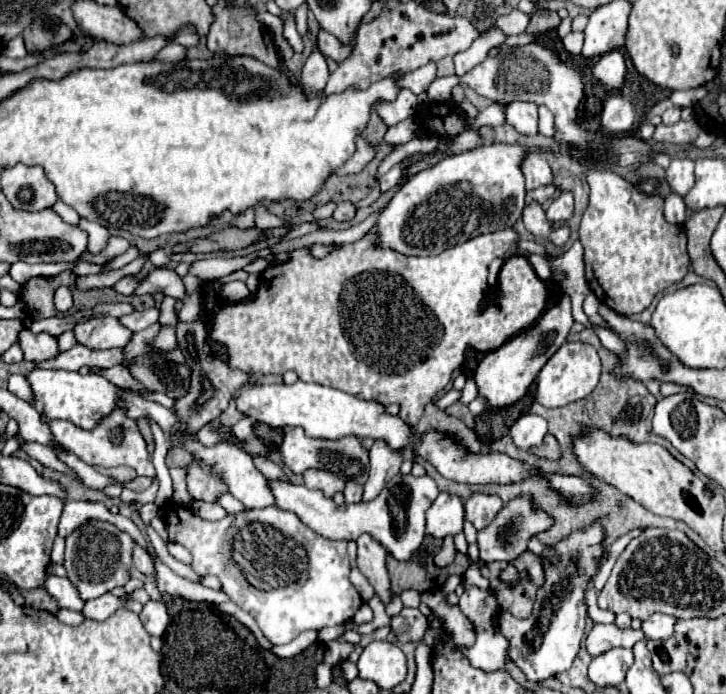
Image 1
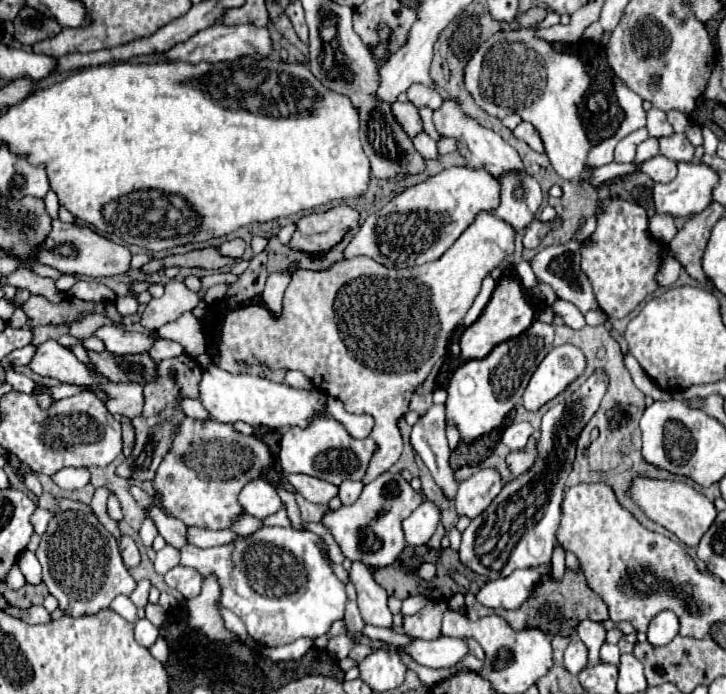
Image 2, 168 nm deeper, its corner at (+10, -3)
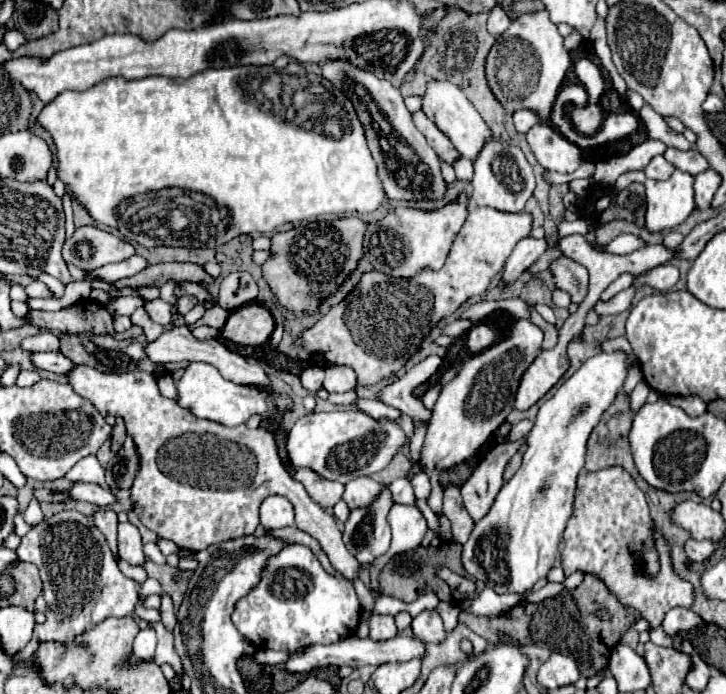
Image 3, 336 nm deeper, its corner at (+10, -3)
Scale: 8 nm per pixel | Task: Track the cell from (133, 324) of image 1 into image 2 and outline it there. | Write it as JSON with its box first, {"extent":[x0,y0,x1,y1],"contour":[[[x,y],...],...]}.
{"extent":[141,280,199,332],"contour":[[[169,280],[165,286],[165,296],[159,300],[151,300],[145,306],[145,312],[141,316],[141,326],[149,332],[159,330],[163,324],[177,320],[183,312],[193,310],[197,306],[199,298],[195,292],[191,292],[183,282]]]}

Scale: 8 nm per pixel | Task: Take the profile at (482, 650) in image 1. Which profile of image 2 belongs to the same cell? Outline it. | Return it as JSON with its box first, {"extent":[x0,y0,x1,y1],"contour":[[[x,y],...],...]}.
{"extent":[397,636,469,668],"contour":[[[439,636],[437,640],[411,640],[407,646],[399,646],[397,652],[409,654],[421,666],[447,668],[467,656],[469,650],[461,638]]]}

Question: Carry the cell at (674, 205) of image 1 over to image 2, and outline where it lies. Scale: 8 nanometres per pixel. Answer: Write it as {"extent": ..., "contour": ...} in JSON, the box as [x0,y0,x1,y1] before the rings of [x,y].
{"extent":[649,214,677,244],"contour":[[[655,214],[649,222],[649,232],[653,234],[653,238],[657,238],[661,244],[669,244],[675,234],[677,234],[677,228],[673,224],[673,218],[669,214]]]}

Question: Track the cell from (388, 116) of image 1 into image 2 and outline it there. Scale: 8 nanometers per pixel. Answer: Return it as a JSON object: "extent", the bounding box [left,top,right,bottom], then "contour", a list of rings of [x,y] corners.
{"extent":[393,102,423,138],"contour":[[[395,102],[393,104],[393,114],[411,138],[415,138],[419,132],[423,132],[423,122],[421,122],[421,116],[419,116],[419,108],[413,106],[411,102],[405,102],[405,104]]]}

